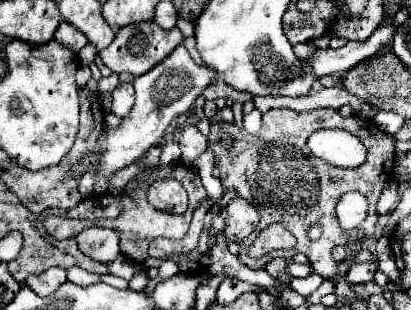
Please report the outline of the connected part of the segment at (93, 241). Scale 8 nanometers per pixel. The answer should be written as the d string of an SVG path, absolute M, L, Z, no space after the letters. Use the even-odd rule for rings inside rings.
M92 226L82 230L78 236L78 248L96 262L110 264L120 254L120 232L114 228Z

